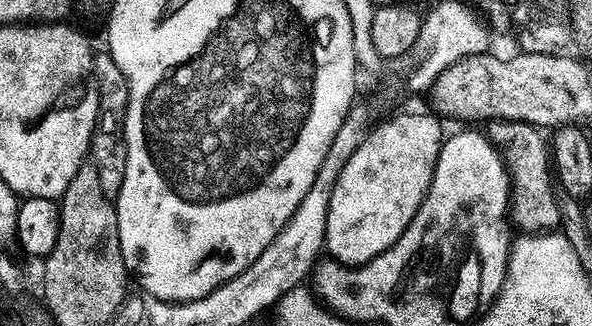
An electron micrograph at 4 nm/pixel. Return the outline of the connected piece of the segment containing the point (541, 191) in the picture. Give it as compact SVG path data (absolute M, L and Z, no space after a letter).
M503 118L493 119L488 126L491 142L506 142L504 161L506 169L510 172L512 222L517 229L519 226L522 232L548 232L560 222L559 195L556 193L556 182L552 177L552 146L547 135L545 138L542 134L545 133L537 126Z

